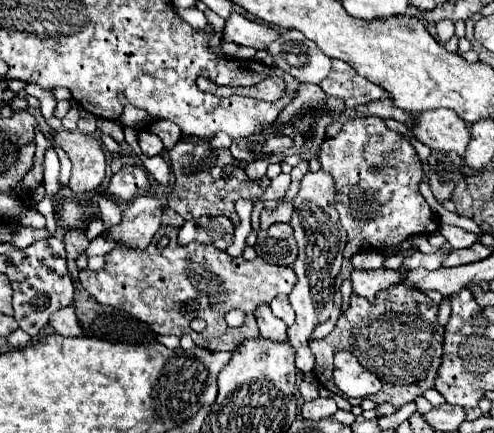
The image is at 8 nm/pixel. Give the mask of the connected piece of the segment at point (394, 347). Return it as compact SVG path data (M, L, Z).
M404 285L388 287L376 293L372 301L352 293L348 309L340 315L332 333L310 341L310 349L316 357L314 377L326 389L340 395L332 379L332 357L342 349L352 351L360 357L360 363L382 381L382 389L372 397L372 401L378 405L390 403L400 409L402 405L412 403L426 389L434 387L442 361L442 343L444 327L438 323L438 305L424 293L412 293L412 289L404 289Z

